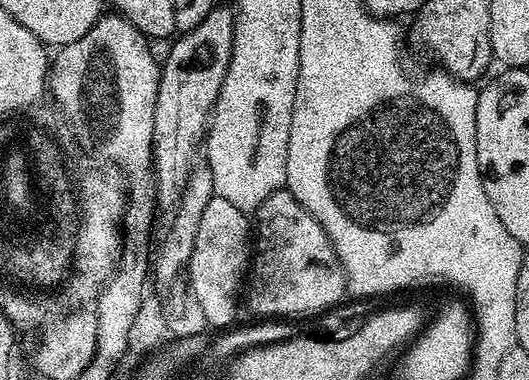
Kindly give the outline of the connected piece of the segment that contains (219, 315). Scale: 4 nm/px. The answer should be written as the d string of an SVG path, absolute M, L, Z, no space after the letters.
M214 195L201 215L195 249L192 250L188 267L188 288L200 302L211 329L222 330L235 323L233 320L238 304L240 308L240 289L251 260L252 224L247 213L232 206L232 202L224 202L224 198Z

